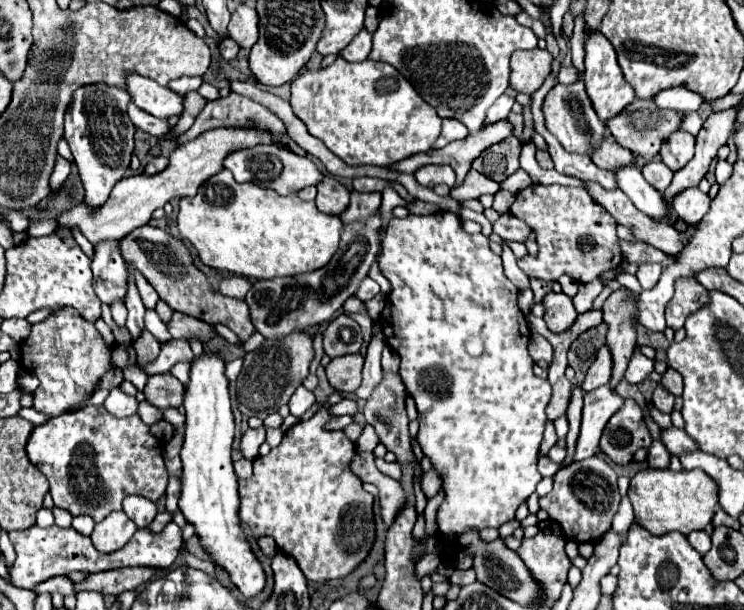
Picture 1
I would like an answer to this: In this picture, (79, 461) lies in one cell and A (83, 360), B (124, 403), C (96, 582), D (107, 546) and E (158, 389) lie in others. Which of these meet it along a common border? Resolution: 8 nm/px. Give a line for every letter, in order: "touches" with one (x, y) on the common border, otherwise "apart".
A: touches (67, 412)
B: touches (116, 416)
C: apart
D: touches (108, 514)
E: apart

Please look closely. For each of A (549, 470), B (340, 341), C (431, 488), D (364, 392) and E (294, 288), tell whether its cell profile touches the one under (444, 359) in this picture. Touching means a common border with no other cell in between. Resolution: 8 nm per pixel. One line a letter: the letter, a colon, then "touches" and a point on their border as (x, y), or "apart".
A: touches (538, 469)
B: apart
C: touches (440, 476)
D: touches (384, 336)
E: touches (380, 246)

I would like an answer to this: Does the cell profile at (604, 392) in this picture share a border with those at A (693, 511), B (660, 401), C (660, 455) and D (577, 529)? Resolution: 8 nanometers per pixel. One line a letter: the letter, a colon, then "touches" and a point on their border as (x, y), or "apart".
A: apart
B: apart
C: apart
D: touches (584, 458)

